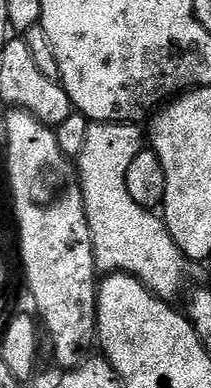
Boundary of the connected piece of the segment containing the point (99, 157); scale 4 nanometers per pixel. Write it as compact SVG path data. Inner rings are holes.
M134 122L91 123L88 142L76 160L86 217L92 234L94 262L99 273L127 272L157 296L174 298L170 296L176 295L186 284L186 255L180 246L176 246L172 234L168 234L166 221L161 215L144 206L136 206L126 185L132 158L144 151L144 132L138 128L141 127Z

